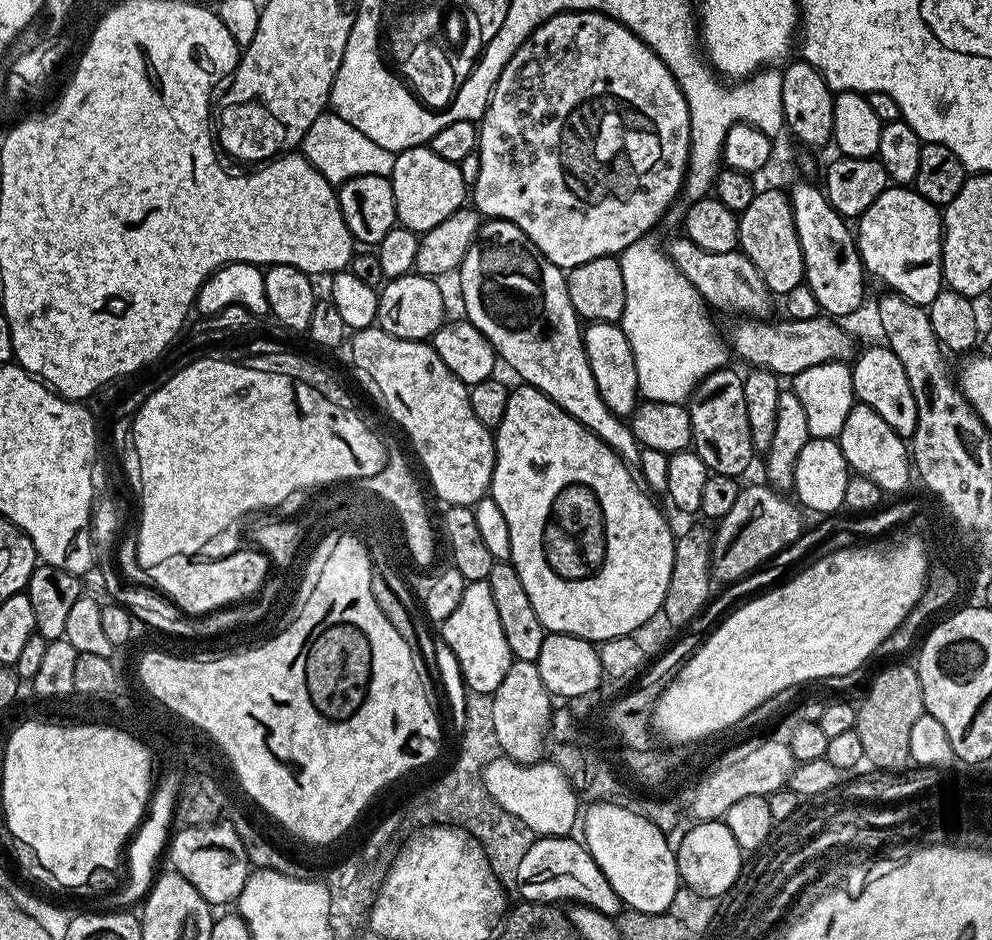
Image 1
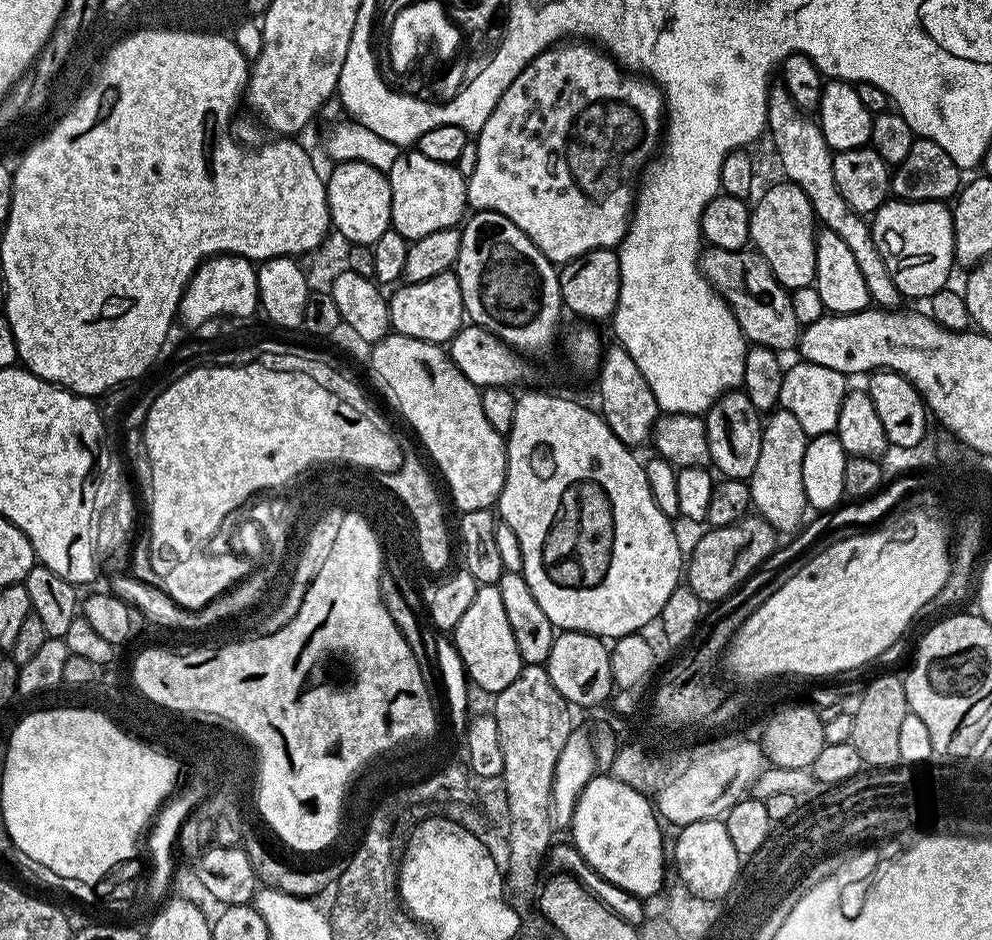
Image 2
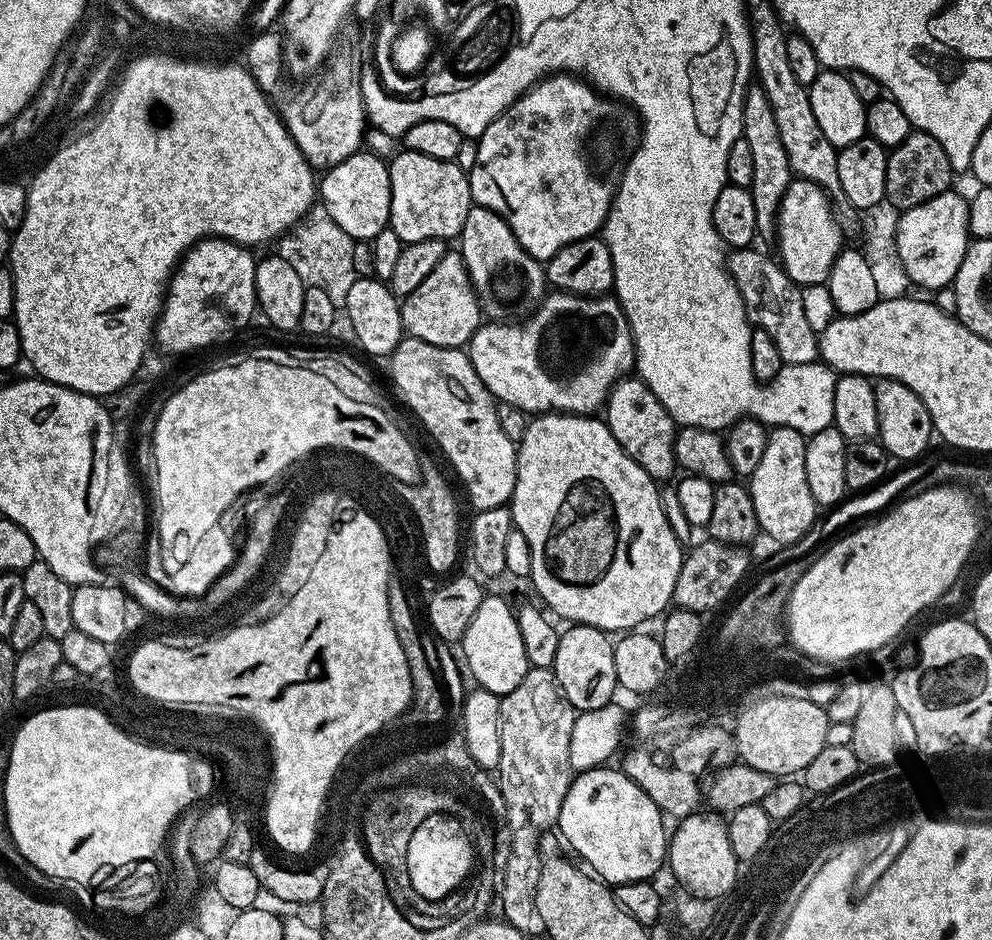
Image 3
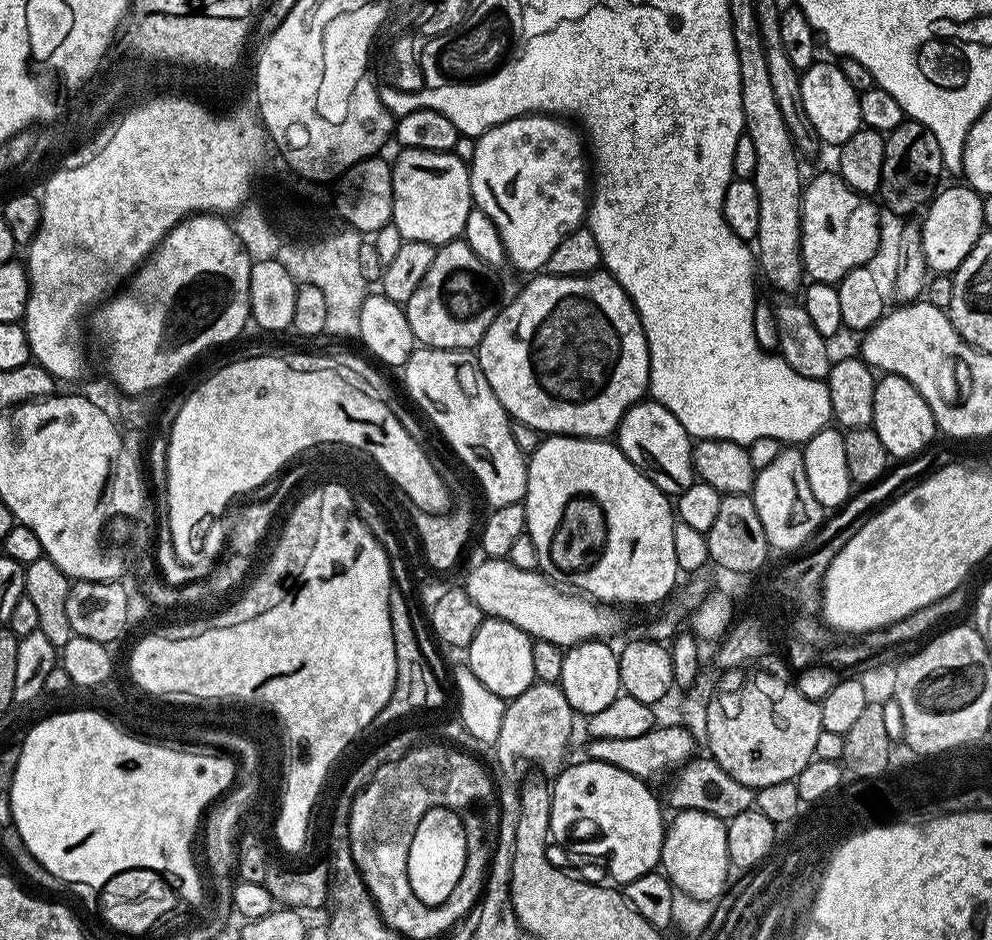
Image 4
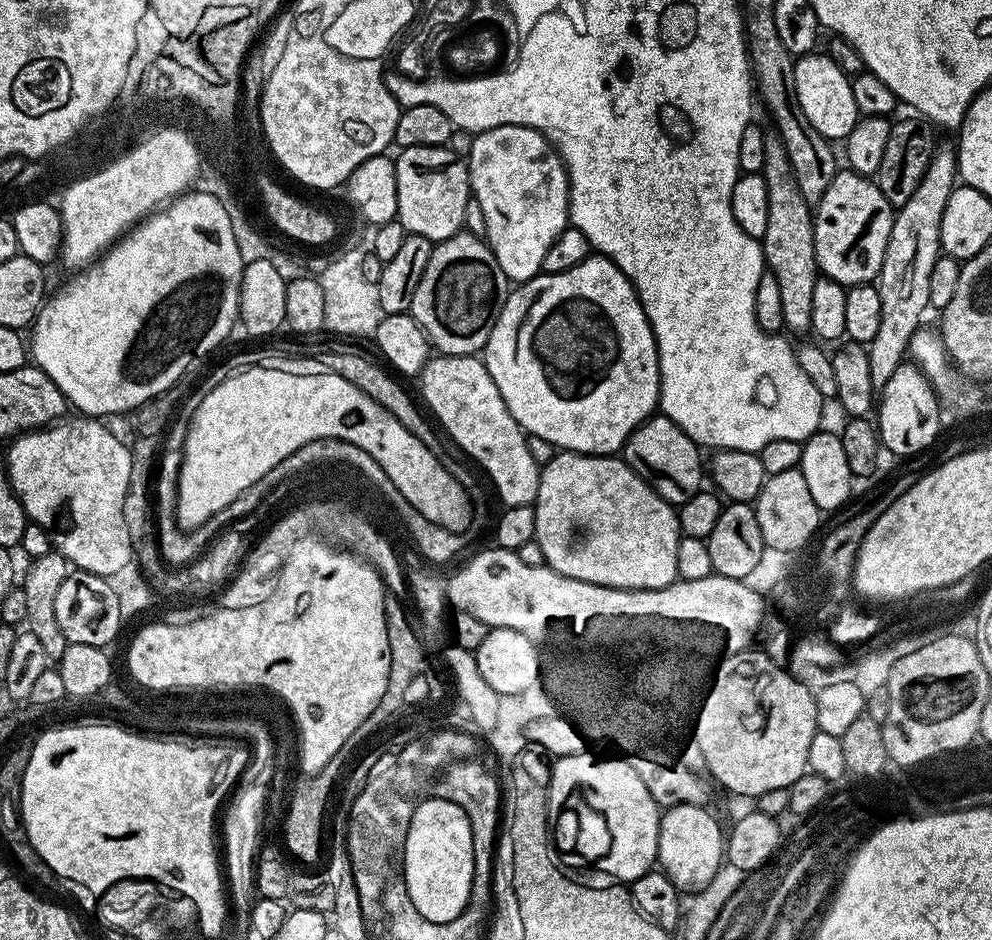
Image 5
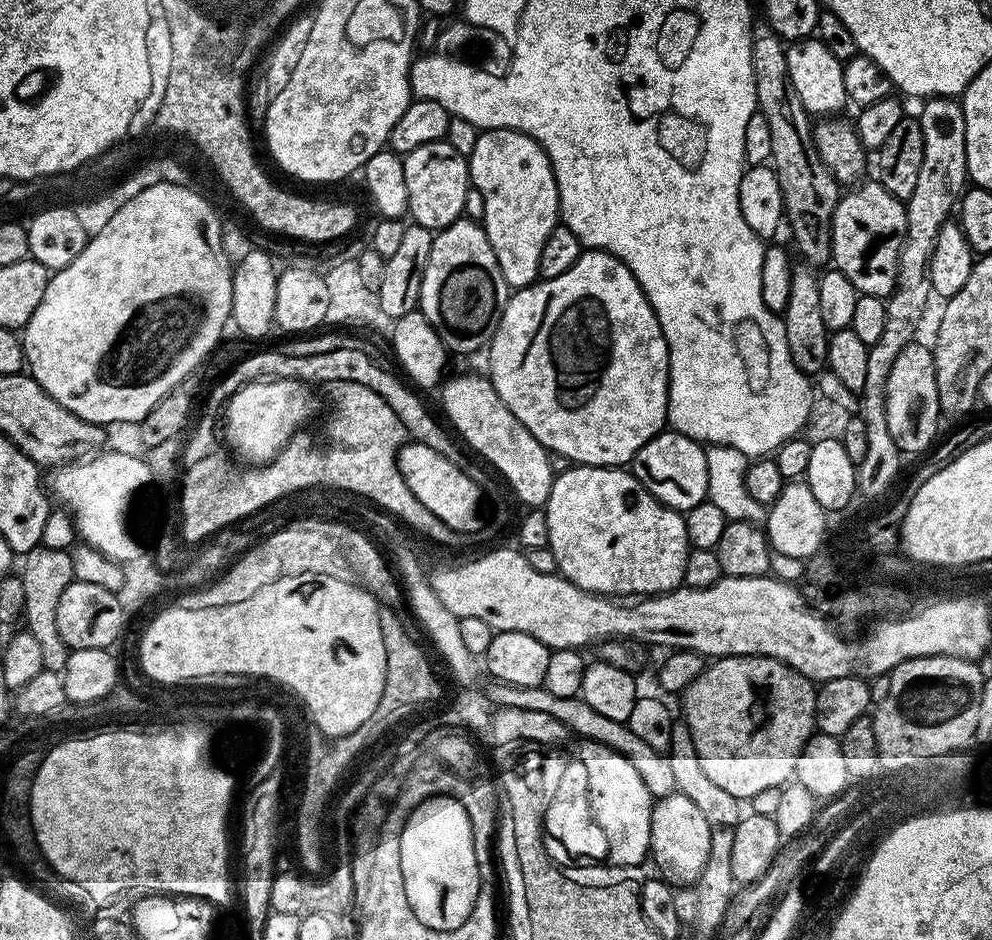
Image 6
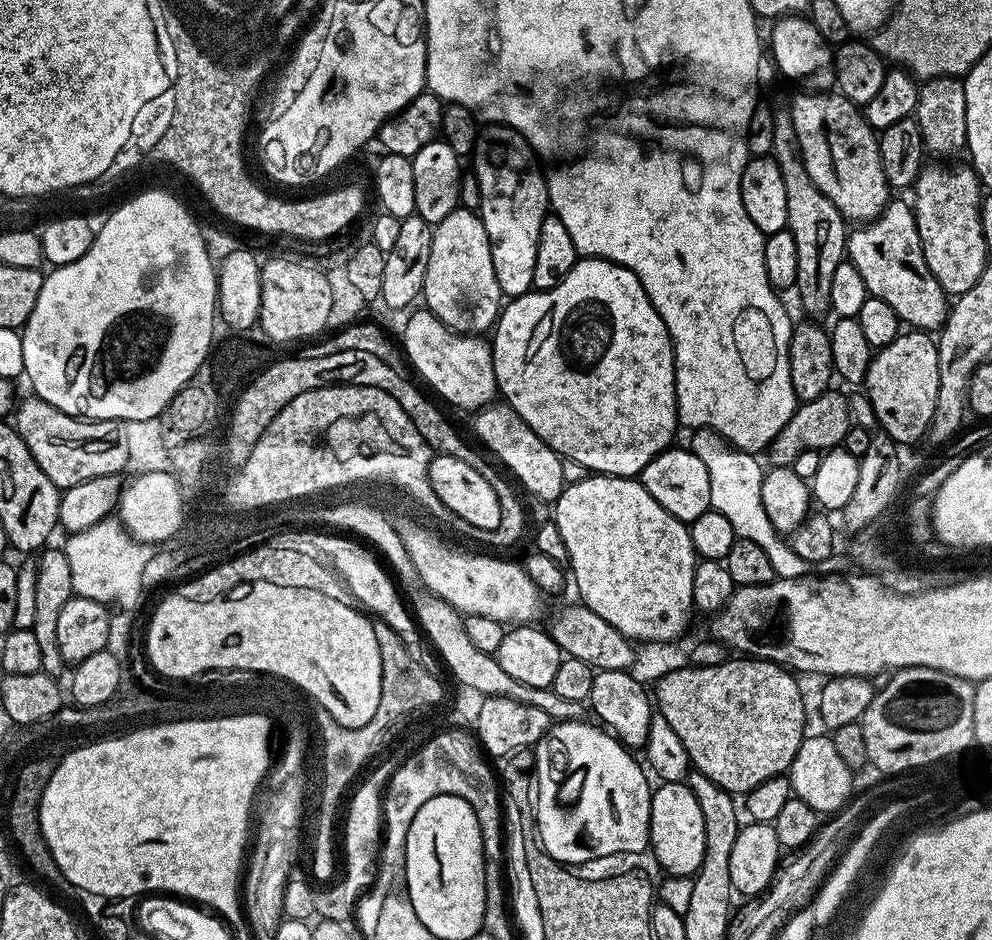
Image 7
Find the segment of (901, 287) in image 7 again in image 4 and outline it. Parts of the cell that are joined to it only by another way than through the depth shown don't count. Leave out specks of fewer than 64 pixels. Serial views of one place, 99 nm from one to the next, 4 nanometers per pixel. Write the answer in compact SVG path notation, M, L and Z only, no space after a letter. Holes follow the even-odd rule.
M835 171L820 172L804 186L804 199L800 202L800 249L805 273L818 284L839 284L850 270L863 268L880 244L880 216L873 201L861 192L855 192Z

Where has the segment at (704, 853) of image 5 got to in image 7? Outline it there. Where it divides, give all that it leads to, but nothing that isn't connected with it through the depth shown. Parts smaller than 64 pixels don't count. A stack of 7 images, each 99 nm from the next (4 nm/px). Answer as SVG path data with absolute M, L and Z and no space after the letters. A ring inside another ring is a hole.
M664 782L659 786L661 788L657 787L652 793L648 827L650 852L656 855L668 876L691 878L702 866L706 846L706 830L702 826L702 810L698 810L698 798L694 798L684 782Z

